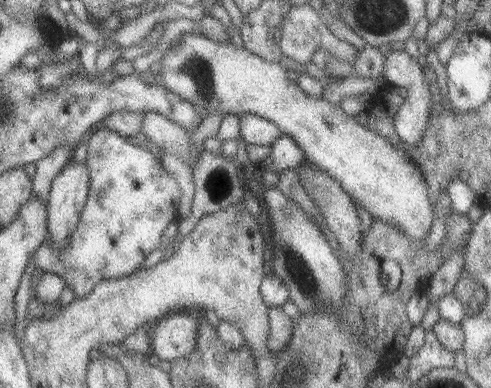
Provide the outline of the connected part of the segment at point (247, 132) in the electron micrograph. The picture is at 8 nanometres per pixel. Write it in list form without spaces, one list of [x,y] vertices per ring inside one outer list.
[[[242,113],[237,115],[237,117],[240,138],[247,145],[270,146],[280,135],[278,128],[261,116]]]

